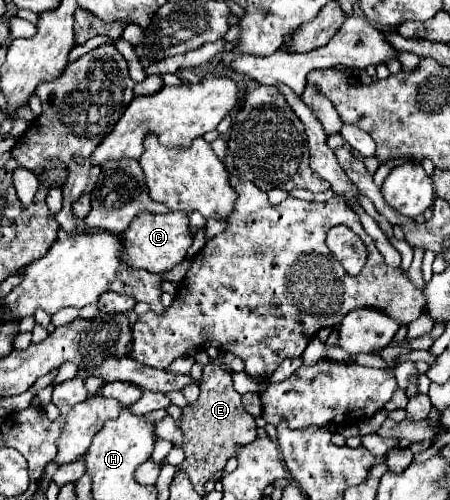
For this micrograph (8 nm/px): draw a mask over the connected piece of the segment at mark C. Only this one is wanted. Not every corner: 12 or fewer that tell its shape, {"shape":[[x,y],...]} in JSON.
{"shape":[[143,213],[123,233],[123,261],[171,271],[193,243],[189,215]]}

